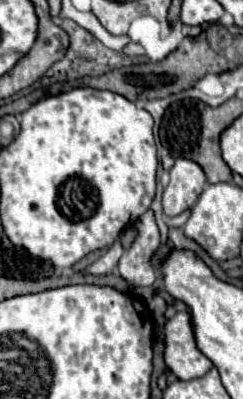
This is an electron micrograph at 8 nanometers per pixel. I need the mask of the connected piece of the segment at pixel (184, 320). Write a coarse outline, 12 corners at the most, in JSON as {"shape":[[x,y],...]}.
{"shape":[[190,311],[164,327],[164,361],[178,379],[212,363],[196,347]]}

